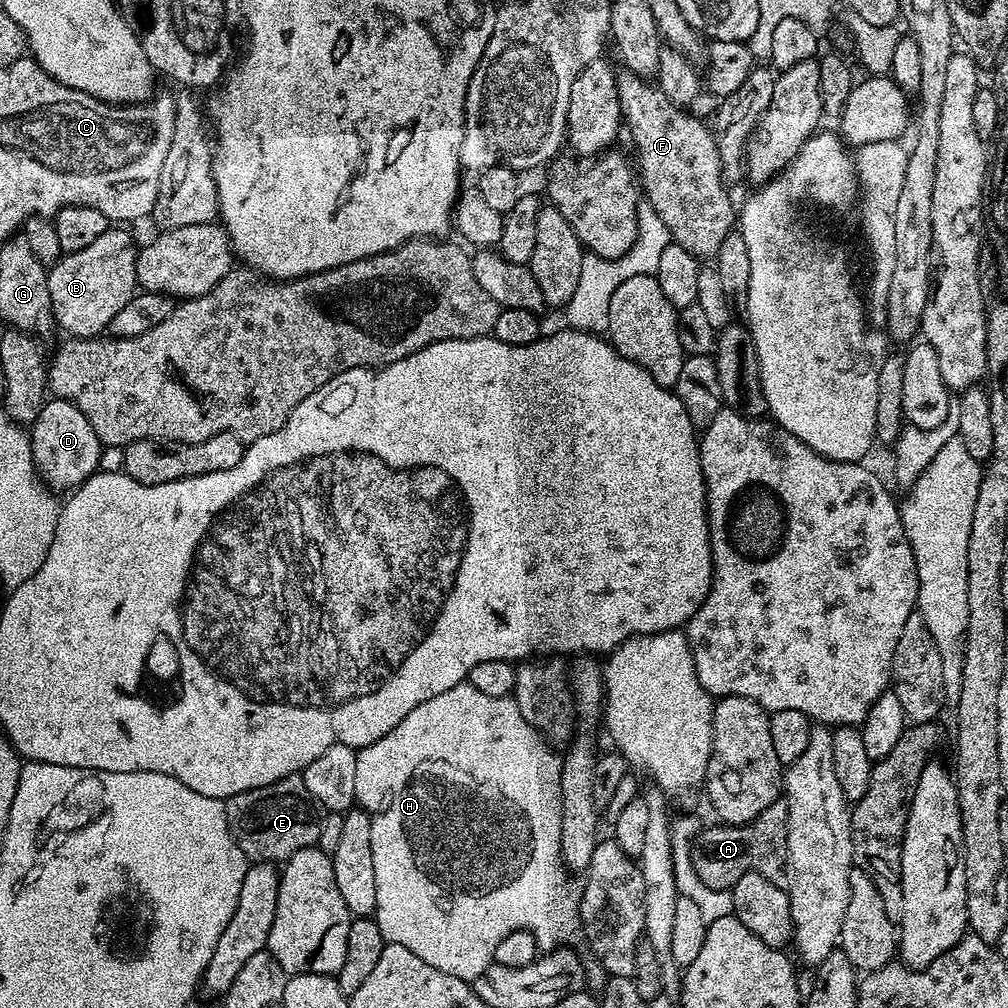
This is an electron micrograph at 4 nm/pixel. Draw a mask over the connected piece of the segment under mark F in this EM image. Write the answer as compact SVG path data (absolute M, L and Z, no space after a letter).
M624 70L617 75L616 85L622 124L633 134L634 160L638 165L638 184L643 199L666 224L675 244L682 246L697 261L711 261L718 254L718 246L722 246L722 238L734 228L734 208L732 212L732 200L722 178L713 129L709 125L707 128L698 117L691 116L691 111L672 102L651 79Z

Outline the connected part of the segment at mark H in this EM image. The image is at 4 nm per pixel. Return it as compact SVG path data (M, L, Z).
M467 682L437 694L422 706L414 706L394 730L370 746L359 749L354 766L354 790L356 804L370 814L370 850L374 850L374 882L378 882L378 902L374 919L378 930L382 930L385 941L406 946L418 954L422 962L430 962L434 970L450 974L454 978L472 981L492 963L494 946L514 930L525 928L534 934L534 942L540 950L551 950L567 945L581 931L580 897L578 888L568 881L569 869L560 857L560 835L562 834L562 802L560 801L561 757L557 749L540 735L518 710L512 696L492 698L474 690Z

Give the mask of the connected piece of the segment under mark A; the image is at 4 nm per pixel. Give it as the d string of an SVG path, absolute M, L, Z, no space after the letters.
M778 798L764 811L763 818L754 820L751 824L716 822L713 828L705 827L699 833L698 842L692 845L693 866L698 878L707 887L730 890L738 882L738 878L742 878L742 874L757 872L770 878L774 886L787 888L789 877L778 875L779 872L785 871L786 852L781 841L780 844L776 841L776 832L772 829L772 824L783 825L787 819L788 801Z

